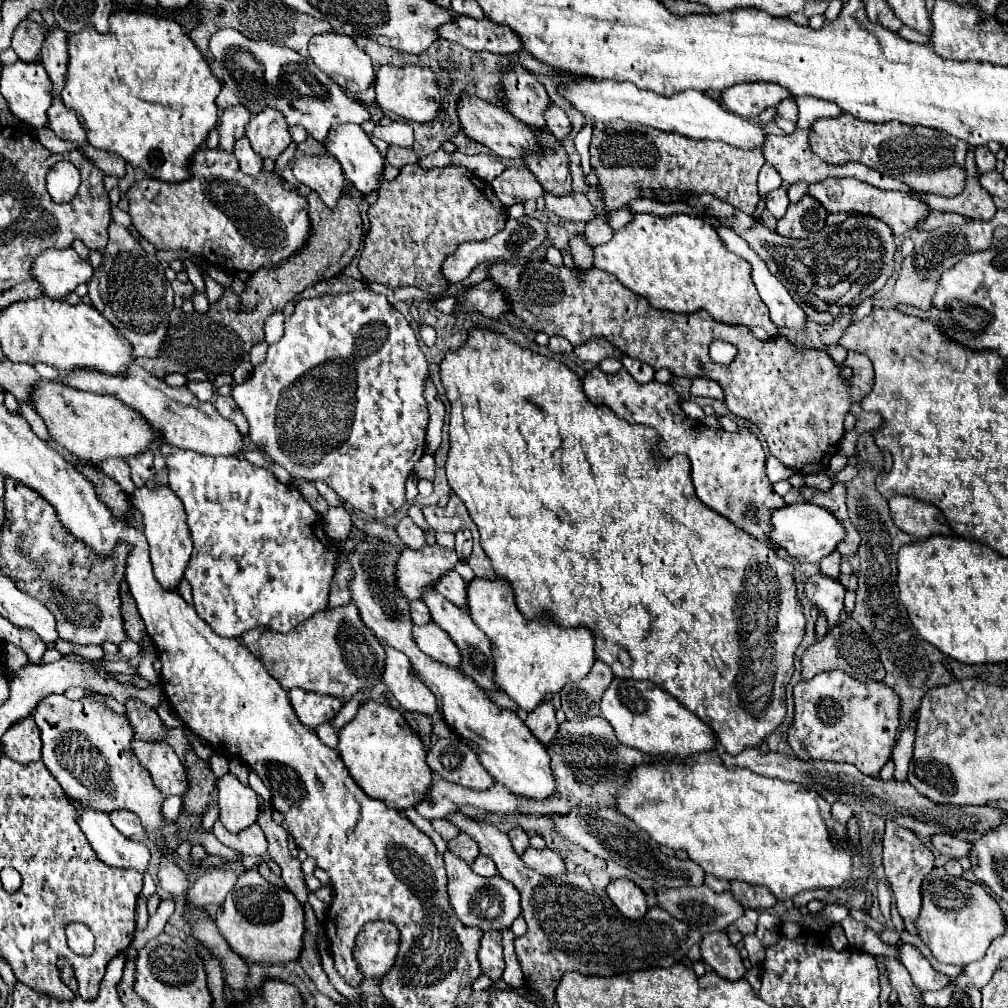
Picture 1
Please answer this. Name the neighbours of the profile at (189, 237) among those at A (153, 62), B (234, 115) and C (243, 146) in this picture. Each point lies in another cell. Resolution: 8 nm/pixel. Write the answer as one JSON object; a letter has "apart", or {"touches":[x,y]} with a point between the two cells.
{"A":{"touches":[186,170]},"B":{"touches":[224,150]},"C":{"touches":[241,170]}}

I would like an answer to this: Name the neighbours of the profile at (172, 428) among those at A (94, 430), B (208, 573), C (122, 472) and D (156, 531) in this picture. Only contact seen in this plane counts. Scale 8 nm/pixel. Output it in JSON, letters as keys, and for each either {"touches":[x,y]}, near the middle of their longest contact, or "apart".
{"A":{"touches":[118,400]},"B":{"touches":[199,452]},"C":"apart","D":"apart"}

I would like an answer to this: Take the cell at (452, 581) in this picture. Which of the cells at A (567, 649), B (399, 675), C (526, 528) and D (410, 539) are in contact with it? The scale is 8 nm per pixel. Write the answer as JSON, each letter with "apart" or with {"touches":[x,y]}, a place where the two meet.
{"A":{"touches":[465,594]},"B":"apart","C":"apart","D":"apart"}

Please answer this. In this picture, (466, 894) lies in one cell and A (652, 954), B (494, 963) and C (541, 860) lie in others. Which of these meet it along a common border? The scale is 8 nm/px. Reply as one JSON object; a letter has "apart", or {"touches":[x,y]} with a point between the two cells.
{"A":{"touches":[516,890]},"B":{"touches":[491,930]},"C":"apart"}

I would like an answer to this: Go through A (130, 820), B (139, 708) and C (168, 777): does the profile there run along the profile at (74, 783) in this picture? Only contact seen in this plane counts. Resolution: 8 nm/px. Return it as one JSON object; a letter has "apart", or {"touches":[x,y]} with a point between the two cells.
{"A":{"touches":[129,811]},"B":{"touches":[130,725]},"C":{"touches":[145,770]}}

